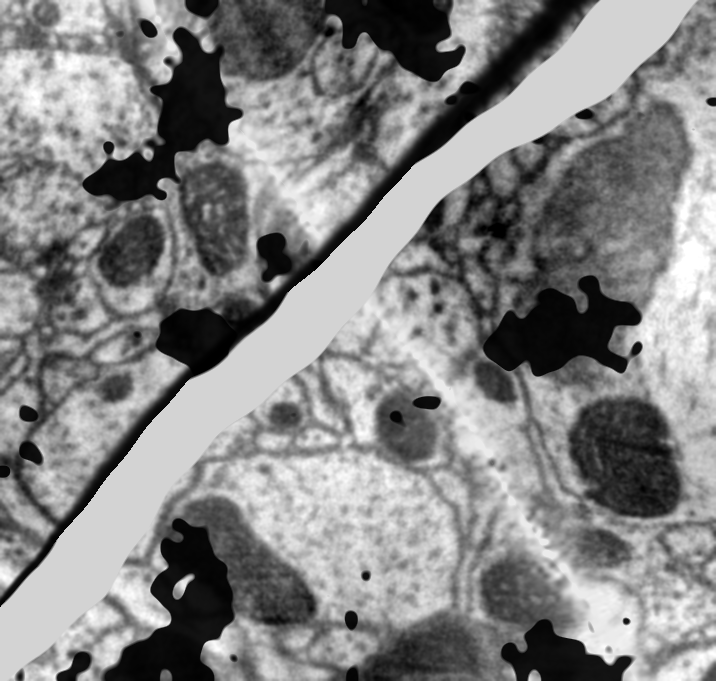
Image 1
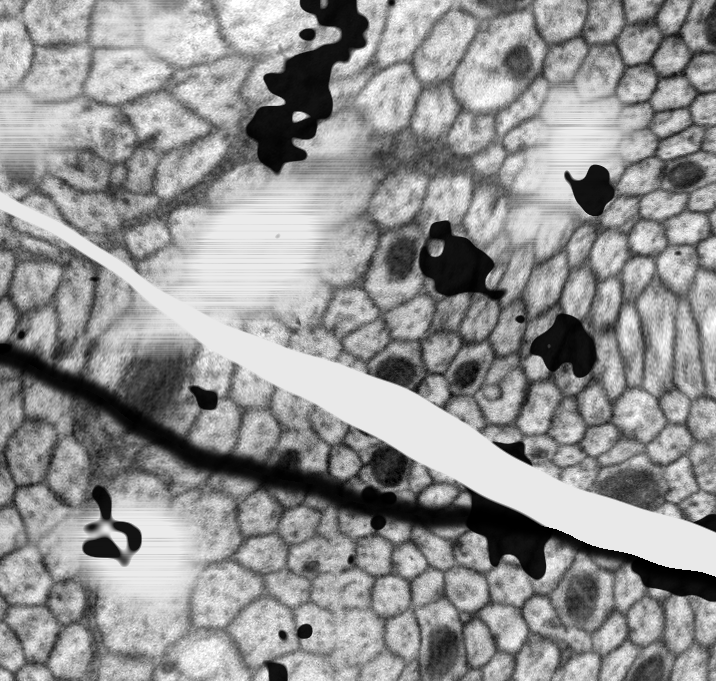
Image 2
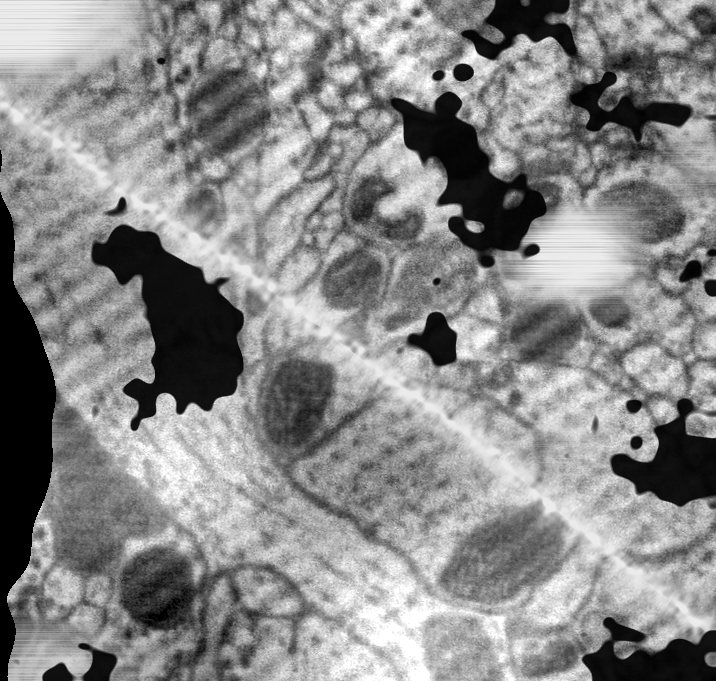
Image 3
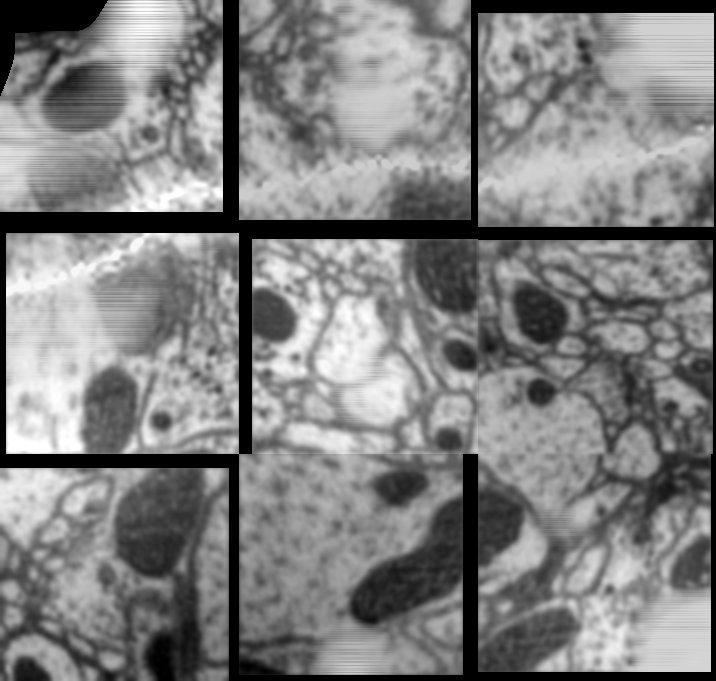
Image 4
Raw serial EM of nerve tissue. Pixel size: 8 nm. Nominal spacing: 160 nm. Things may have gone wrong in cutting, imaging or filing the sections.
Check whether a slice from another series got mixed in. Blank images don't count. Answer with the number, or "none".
2

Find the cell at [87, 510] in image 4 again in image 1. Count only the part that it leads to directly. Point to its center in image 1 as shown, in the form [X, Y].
[688, 544]

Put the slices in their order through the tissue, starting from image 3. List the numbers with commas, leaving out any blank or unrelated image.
3, 1, 4

